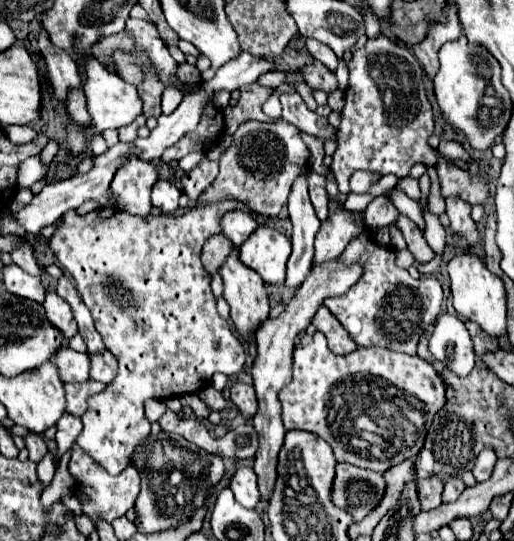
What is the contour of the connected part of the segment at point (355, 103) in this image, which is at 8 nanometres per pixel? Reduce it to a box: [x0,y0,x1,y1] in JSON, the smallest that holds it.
[330,35,438,193]

